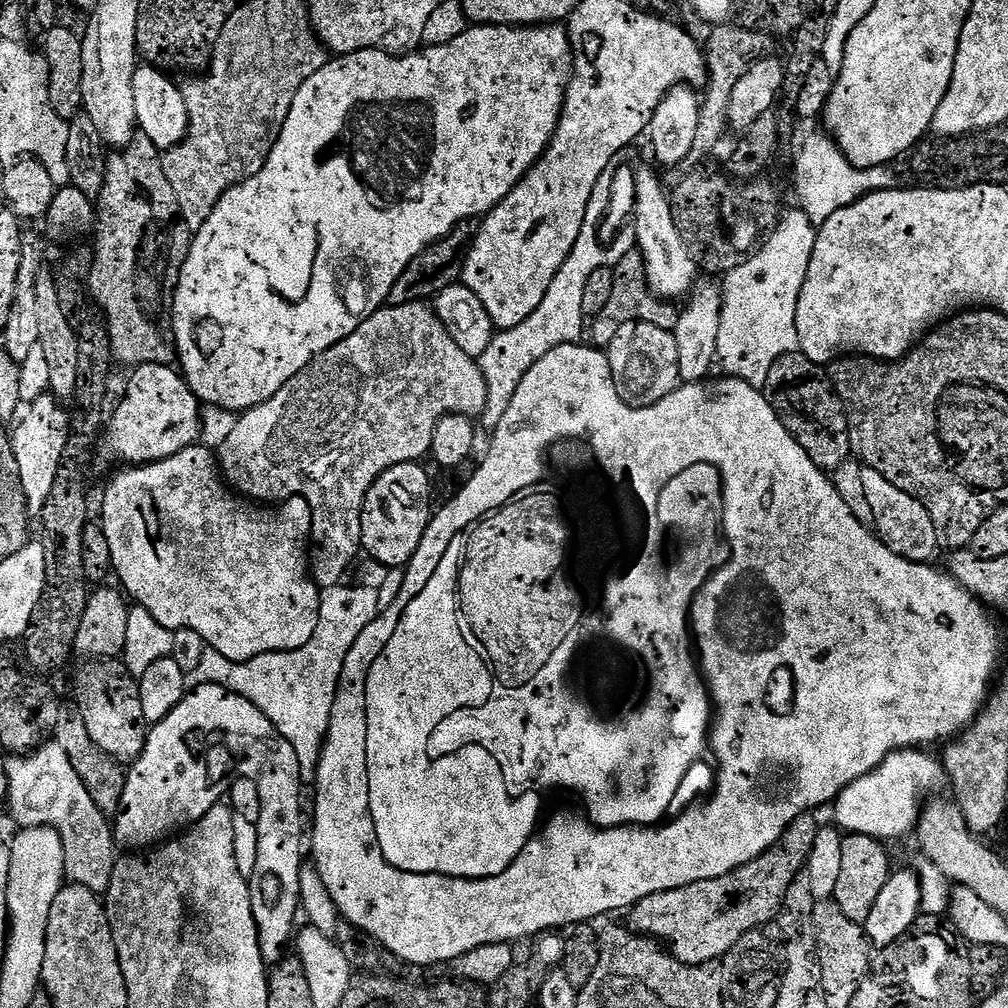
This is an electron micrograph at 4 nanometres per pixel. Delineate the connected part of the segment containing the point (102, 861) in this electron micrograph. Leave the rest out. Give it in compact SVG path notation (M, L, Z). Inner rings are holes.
M55 742L45 743L35 749L34 754L16 754L7 761L8 790L12 800L12 816L20 826L47 826L53 828L62 840L64 847L64 875L73 885L86 887L95 894L108 891L112 871L118 859L118 845L114 839L110 820L105 813L94 806L94 800L82 786L78 774L74 774L74 766L70 766L70 758L66 758L66 750Z

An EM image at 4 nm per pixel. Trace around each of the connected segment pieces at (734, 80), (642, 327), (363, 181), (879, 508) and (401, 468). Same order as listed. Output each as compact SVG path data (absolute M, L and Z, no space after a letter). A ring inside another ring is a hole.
M731 23L716 26L711 29L708 36L708 48L706 44L706 59L708 61L708 83L702 92L700 101L700 117L698 118L698 130L694 134L694 146L687 158L689 165L700 166L704 159L715 150L724 136L724 131L729 131L728 107L730 98L734 94L734 86L738 86L738 78L746 74L751 64L759 60L769 59L776 48L777 41L769 33L753 32L752 29L743 26L733 27Z
M647 318L622 324L607 346L606 355L614 386L622 402L632 408L649 408L662 402L681 383L673 333L659 323L651 324Z
M555 23L543 26L503 26L497 24L470 26L465 32L458 34L458 38L454 38L454 42L433 48L425 47L423 50L416 50L411 54L401 56L378 48L367 48L361 52L351 52L345 56L329 59L328 63L322 66L322 70L318 70L313 76L306 78L306 82L302 82L302 90L298 90L298 94L294 94L294 106L290 106L290 114L282 126L282 134L270 154L266 166L261 172L254 174L254 178L244 180L243 183L231 188L218 202L218 206L214 206L210 218L206 218L204 225L193 235L192 249L188 251L188 257L180 271L180 281L176 287L176 297L172 307L170 331L176 341L179 371L192 393L200 399L201 405L213 404L216 408L225 408L228 412L236 412L235 414L243 414L252 408L257 408L262 402L274 398L274 394L278 394L278 390L282 390L282 386L286 386L286 382L290 382L290 378L297 376L311 360L316 359L317 356L323 354L328 348L334 347L338 342L342 342L350 334L354 334L354 330L358 330L358 326L362 326L362 322L366 318L370 318L378 309L385 307L394 282L406 270L406 266L410 266L410 262L414 262L414 258L421 256L424 250L432 247L437 240L451 236L467 216L477 216L477 218L487 216L527 176L528 171L544 155L544 151L547 150L548 144L552 140L552 135L556 132L560 115L564 109L564 93L571 81L572 42L568 39L567 31Z
M863 467L861 474L862 500L863 503L868 503L868 512L872 515L873 522L876 523L875 535L883 540L895 556L901 556L903 560L931 561L933 559L931 556L938 552L938 545L934 522L930 522L930 514L926 506L922 506L922 502L918 502L910 494L898 490L898 486L890 486L890 482L886 482L882 474L878 474L878 470Z
M420 462L399 464L383 472L364 499L360 515L363 551L388 568L403 569L412 561L434 515L432 480L424 466Z

